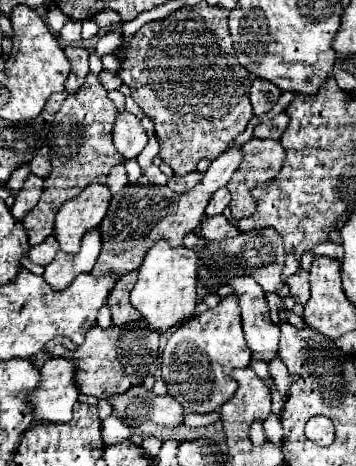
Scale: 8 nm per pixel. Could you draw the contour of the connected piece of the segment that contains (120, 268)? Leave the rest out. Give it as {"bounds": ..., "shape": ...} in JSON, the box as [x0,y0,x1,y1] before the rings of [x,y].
{"bounds":[92,146,242,280],"shape":[[[240,146],[226,150],[218,158],[212,160],[212,166],[204,172],[200,184],[196,184],[188,194],[176,194],[168,186],[154,186],[154,184],[128,184],[122,192],[114,194],[110,200],[108,214],[100,224],[102,232],[102,250],[92,268],[92,276],[100,278],[112,274],[120,280],[126,272],[138,270],[146,252],[158,240],[168,240],[170,246],[182,246],[186,234],[194,232],[204,218],[204,208],[212,194],[226,186],[232,178],[232,172],[242,162]]]}

